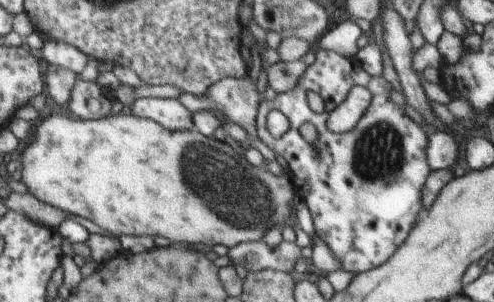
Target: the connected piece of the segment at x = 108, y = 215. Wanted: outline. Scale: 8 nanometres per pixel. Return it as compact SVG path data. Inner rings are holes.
M130 110L115 114L115 116L100 118L98 120L85 121L85 119L73 119L65 113L54 113L41 123L37 130L35 143L24 151L23 181L28 186L30 193L41 201L49 203L51 207L57 207L65 213L73 213L77 217L89 219L115 236L147 236L167 237L173 242L186 244L205 244L210 250L221 250L235 247L243 241L257 241L263 239L267 227L233 227L221 217L217 217L205 201L201 201L185 183L181 157L185 153L185 147L191 143L211 143L217 147L217 143L209 141L209 137L203 135L197 129L169 131L157 121L135 117ZM173 187L179 187L183 191L173 191Z

